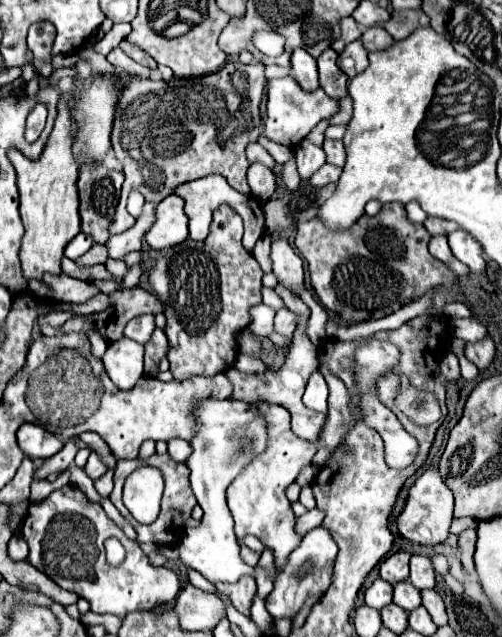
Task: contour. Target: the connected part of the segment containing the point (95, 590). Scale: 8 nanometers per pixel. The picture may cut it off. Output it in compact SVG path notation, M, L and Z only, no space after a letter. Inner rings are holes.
M66 485L62 489L52 491L44 501L40 503L30 503L28 515L22 523L20 535L30 547L28 561L46 573L52 581L56 581L62 589L72 591L84 599L94 599L94 613L110 613L116 617L126 617L132 611L150 611L156 605L166 605L176 599L180 591L180 577L166 567L152 567L148 563L148 557L142 553L136 541L128 539L122 529L104 513L100 503L92 503L76 485ZM108 537L116 537L122 541L126 547L126 559L124 565L112 567L106 563L106 553L104 553L104 541Z

